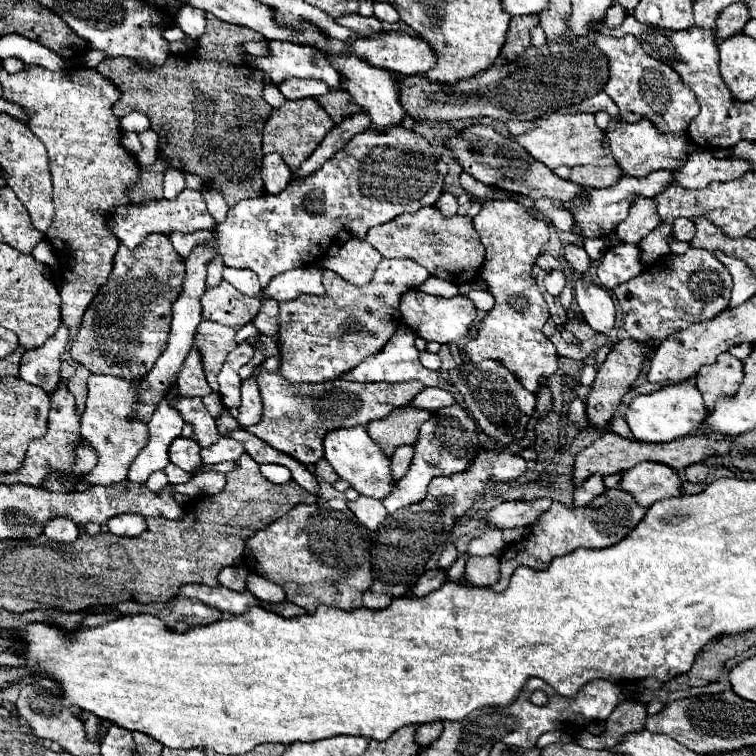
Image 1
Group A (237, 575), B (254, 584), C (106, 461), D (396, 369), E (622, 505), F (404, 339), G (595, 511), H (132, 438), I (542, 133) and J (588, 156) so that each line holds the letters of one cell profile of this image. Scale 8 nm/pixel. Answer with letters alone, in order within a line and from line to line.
A
B
C H
D F
E G
I J

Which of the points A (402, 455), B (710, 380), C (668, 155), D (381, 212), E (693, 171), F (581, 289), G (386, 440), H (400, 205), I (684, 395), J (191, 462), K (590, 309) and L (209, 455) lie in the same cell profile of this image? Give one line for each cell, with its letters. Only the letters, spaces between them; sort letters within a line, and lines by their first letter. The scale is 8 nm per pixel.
A
B
C
D H
E
F K
G
I
J
L

